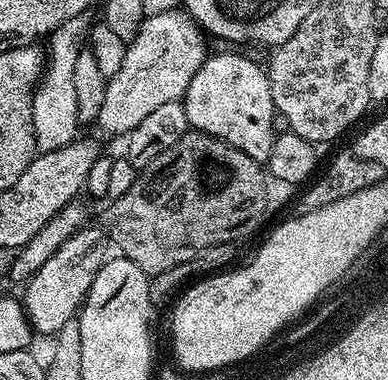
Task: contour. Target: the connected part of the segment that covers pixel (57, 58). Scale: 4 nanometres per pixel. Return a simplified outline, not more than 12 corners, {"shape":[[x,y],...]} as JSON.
{"shape":[[65,20],[33,96],[35,144],[56,150],[81,126],[73,63],[89,22]]}

